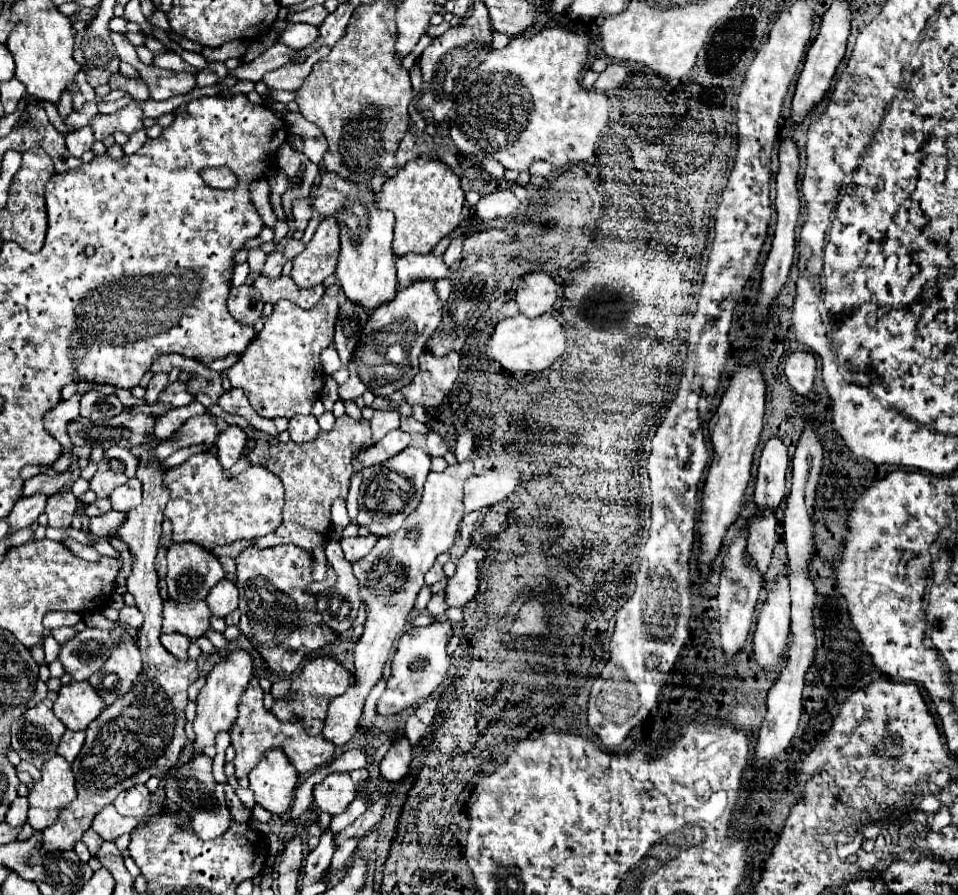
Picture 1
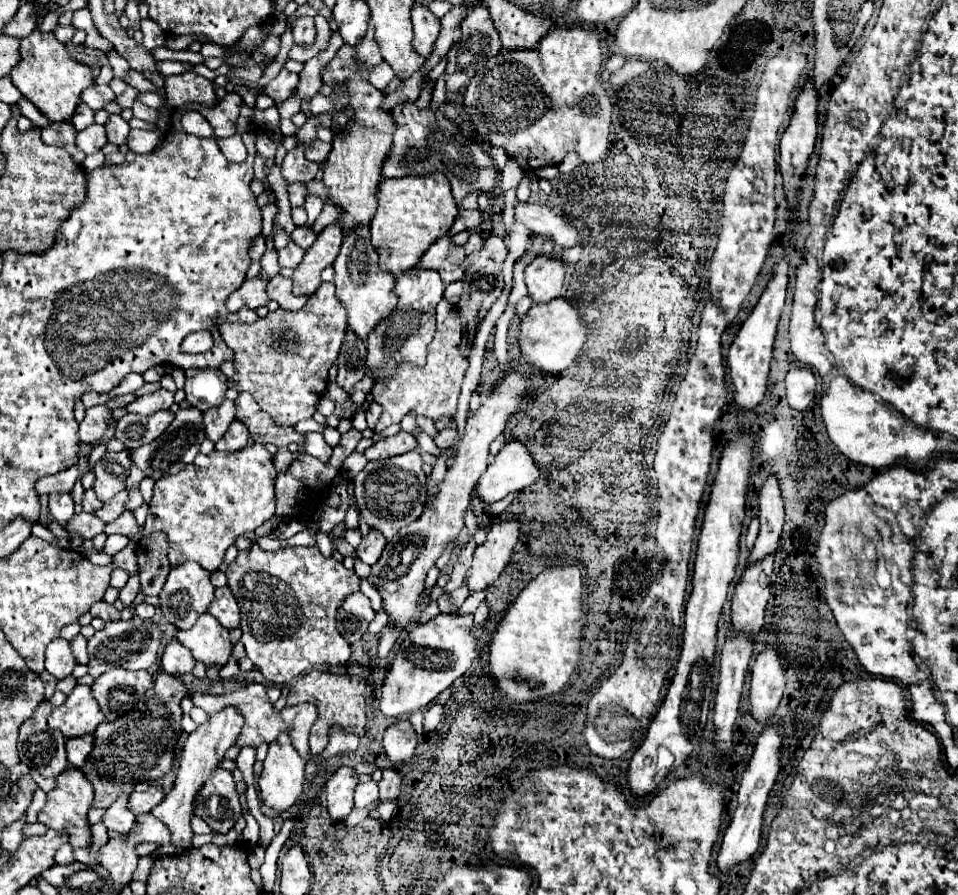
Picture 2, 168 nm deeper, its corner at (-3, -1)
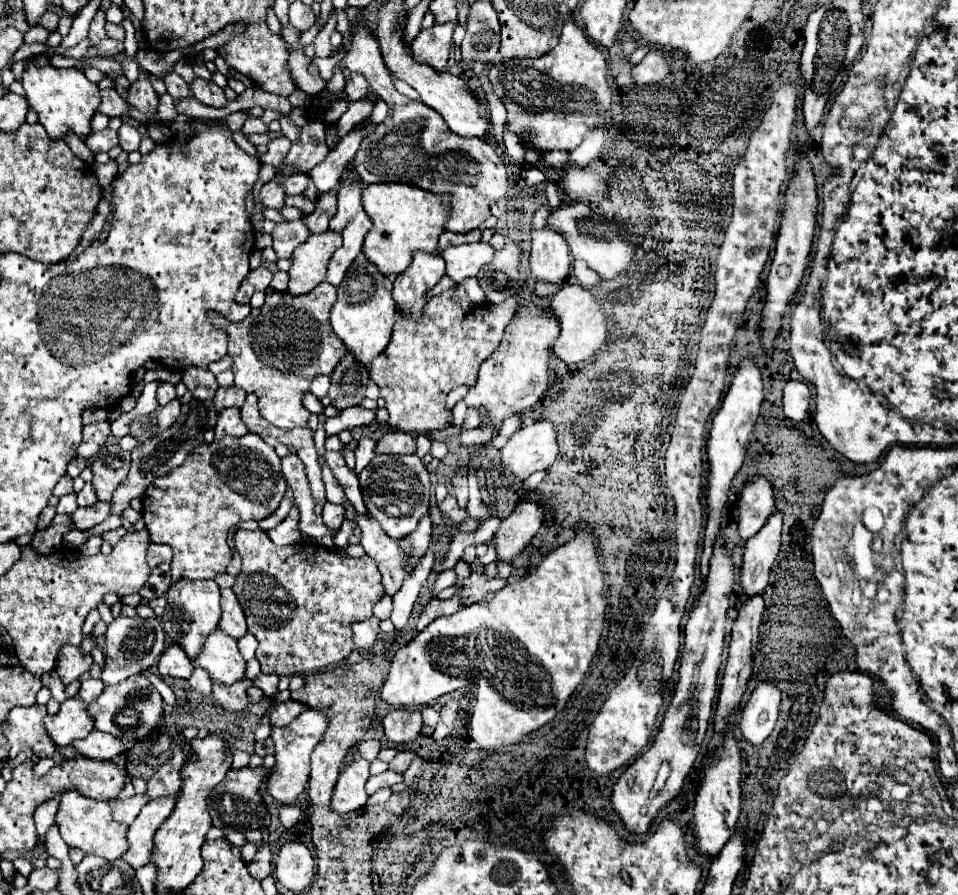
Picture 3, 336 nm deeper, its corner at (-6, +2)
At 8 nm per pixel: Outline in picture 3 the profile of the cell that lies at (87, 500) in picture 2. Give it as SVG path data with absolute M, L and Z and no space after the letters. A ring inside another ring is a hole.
M85 483L85 487L77 493L77 503L79 503L79 507L87 507L87 505L97 503L97 495L95 495L95 489L91 483Z

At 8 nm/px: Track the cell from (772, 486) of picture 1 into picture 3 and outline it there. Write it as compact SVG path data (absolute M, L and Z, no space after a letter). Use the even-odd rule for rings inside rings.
M775 511L767 519L765 527L745 543L741 585L747 597L763 593L767 587L773 561L781 547L781 527L783 527L783 517L779 511Z

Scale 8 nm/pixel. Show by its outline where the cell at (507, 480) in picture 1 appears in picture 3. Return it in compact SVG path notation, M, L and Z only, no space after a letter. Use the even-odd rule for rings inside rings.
M543 419L513 433L501 449L501 465L503 471L517 481L525 481L529 475L549 469L555 463L557 453L555 427L551 421Z

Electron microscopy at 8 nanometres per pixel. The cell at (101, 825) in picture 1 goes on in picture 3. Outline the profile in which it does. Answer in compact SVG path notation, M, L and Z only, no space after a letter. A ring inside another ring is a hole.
M135 795L135 797L123 799L123 801L111 803L115 821L125 823L125 825L131 825L131 823L135 821L135 817L139 815L139 811L141 811L141 807L143 807L145 803L147 803L147 795Z

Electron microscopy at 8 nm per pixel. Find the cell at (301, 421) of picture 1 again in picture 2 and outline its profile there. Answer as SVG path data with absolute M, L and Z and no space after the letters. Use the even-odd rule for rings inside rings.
M318 432L306 434L304 444L306 444L306 452L308 452L310 456L316 456L320 462L328 464L330 456L332 456L332 448L324 442L324 436L322 436L322 434L318 434Z

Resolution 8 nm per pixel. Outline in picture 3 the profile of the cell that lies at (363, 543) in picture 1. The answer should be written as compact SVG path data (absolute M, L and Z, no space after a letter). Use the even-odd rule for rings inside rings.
M345 501L345 519L355 521L361 529L361 545L365 553L375 559L377 569L383 577L383 587L389 595L395 595L395 591L401 587L407 573L403 571L403 553L399 549L399 543L391 539L377 519L373 515L361 515L357 513L349 501Z

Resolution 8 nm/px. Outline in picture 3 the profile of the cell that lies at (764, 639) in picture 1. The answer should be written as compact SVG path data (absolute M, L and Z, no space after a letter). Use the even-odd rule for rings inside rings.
M761 681L751 693L739 721L739 729L753 745L763 743L777 721L781 703L781 689L773 681Z

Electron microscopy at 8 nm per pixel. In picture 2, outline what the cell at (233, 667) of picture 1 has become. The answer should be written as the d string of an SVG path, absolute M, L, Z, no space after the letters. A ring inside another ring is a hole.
M226 708L226 710L210 716L210 720L204 726L198 726L188 736L188 740L186 740L186 744L180 752L180 758L178 758L178 774L176 774L176 780L174 780L174 788L166 794L162 804L152 808L152 814L162 824L166 824L166 828L170 830L170 836L172 836L170 842L178 850L188 850L190 848L190 840L194 836L192 826L190 826L190 820L194 816L194 800L200 792L200 786L204 786L212 778L212 772L222 762L226 750L236 744L236 736L240 734L242 724L244 724L244 718L234 708Z

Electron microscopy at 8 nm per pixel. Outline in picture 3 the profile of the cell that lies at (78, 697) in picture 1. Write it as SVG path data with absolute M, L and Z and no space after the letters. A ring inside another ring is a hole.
M79 695L61 703L59 713L49 715L45 721L49 737L59 747L69 745L75 739L87 737L95 729L95 719L87 713L87 705Z

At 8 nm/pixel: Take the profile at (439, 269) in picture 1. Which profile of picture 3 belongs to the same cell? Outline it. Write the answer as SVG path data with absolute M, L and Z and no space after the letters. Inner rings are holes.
M465 243L465 245L447 247L439 255L447 263L447 275L455 283L461 283L467 277L477 277L481 267L491 263L493 253L495 251L489 243Z

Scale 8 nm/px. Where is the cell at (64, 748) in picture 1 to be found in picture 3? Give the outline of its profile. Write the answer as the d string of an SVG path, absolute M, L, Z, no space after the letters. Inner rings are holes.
M91 731L85 739L77 739L71 743L73 749L87 759L99 759L99 761L109 761L115 759L119 753L125 751L121 739L113 737L111 733L103 731Z

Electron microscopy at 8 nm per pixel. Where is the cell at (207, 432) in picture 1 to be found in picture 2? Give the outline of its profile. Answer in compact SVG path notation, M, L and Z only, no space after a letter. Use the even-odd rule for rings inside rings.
M224 400L220 406L210 408L204 412L204 426L206 426L206 436L212 442L218 442L224 432L228 430L228 424L236 418L236 406L230 400Z

